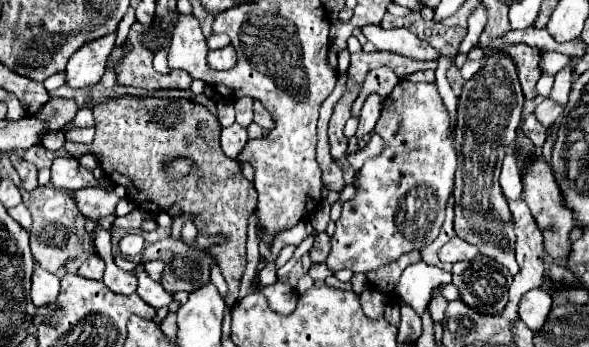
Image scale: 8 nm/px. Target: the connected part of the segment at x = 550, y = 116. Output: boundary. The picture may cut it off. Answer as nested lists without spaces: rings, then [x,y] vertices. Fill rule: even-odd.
[[[544,98],[538,106],[536,106],[536,118],[544,124],[544,126],[552,126],[554,122],[558,122],[560,120],[560,116],[562,116],[562,112],[564,112],[564,106],[562,104],[558,104],[556,100],[552,100],[552,98]]]

